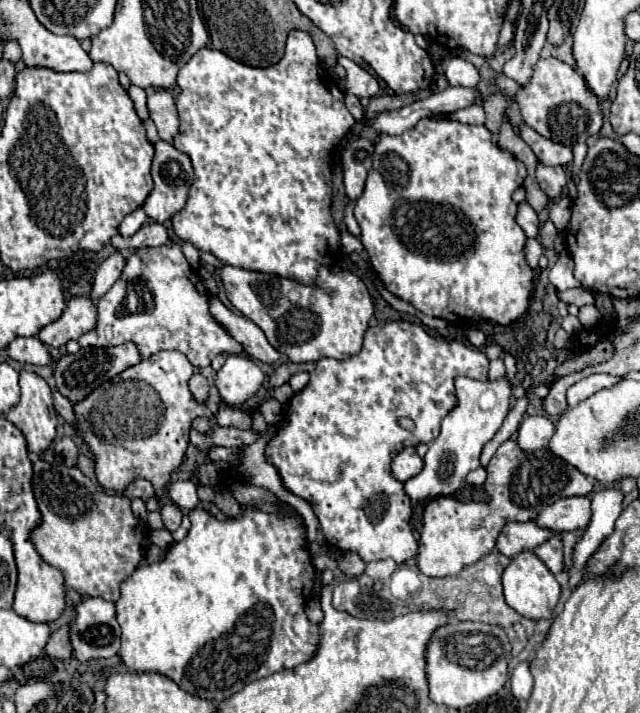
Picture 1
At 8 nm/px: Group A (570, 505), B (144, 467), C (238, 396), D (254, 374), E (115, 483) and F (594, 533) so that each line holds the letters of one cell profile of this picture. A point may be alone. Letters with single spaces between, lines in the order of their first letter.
A
B E
C D
F

